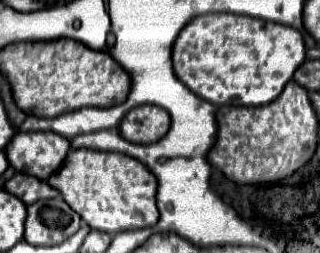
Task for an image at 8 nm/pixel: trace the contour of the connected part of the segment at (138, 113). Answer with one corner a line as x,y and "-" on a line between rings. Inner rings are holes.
145,104
129,110
119,124
121,136
135,144
151,144
163,138
171,128
171,118
161,106

